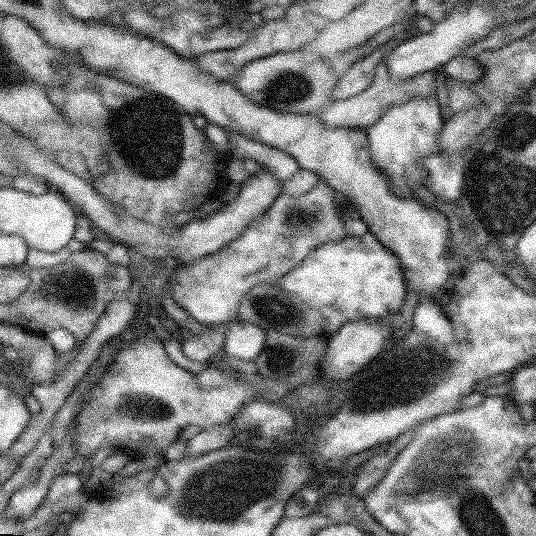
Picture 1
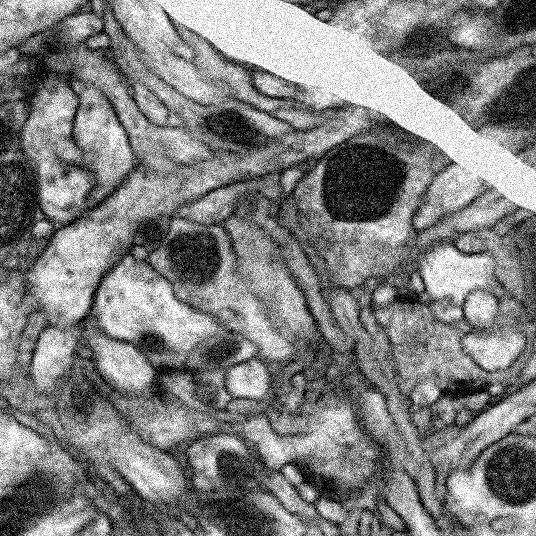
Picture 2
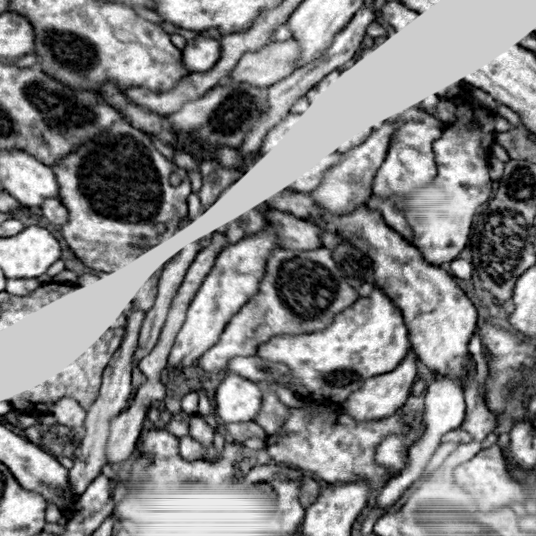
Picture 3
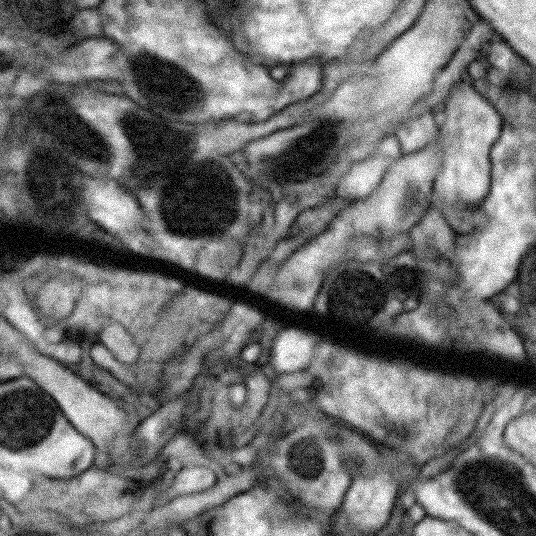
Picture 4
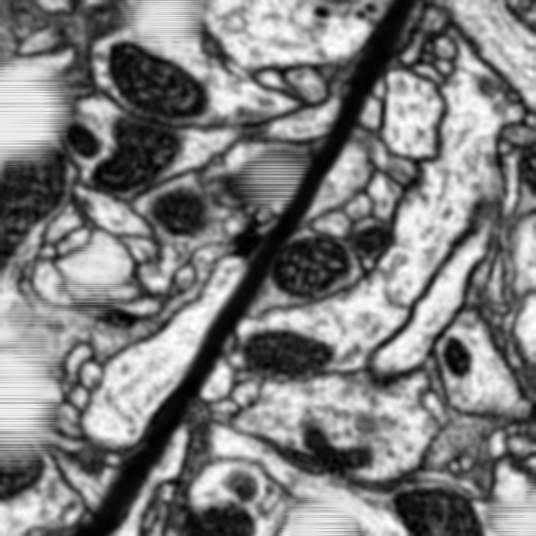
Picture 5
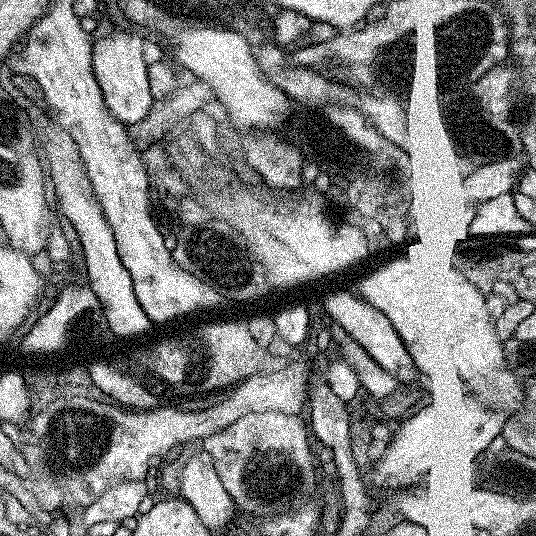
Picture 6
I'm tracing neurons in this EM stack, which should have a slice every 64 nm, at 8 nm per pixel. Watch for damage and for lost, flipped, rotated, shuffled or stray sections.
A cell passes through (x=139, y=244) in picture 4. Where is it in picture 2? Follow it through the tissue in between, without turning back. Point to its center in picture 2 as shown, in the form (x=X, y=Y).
(x=429, y=211)

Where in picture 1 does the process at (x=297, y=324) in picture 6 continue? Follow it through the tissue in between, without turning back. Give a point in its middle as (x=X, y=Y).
(x=246, y=341)

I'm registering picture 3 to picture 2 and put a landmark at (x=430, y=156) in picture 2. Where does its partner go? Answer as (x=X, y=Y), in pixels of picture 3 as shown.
(x=47, y=143)

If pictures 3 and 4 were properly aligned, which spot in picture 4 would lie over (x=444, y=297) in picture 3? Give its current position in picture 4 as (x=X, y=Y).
(x=490, y=328)

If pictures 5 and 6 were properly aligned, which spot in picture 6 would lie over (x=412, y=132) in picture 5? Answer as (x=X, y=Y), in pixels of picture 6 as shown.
(x=124, y=96)

